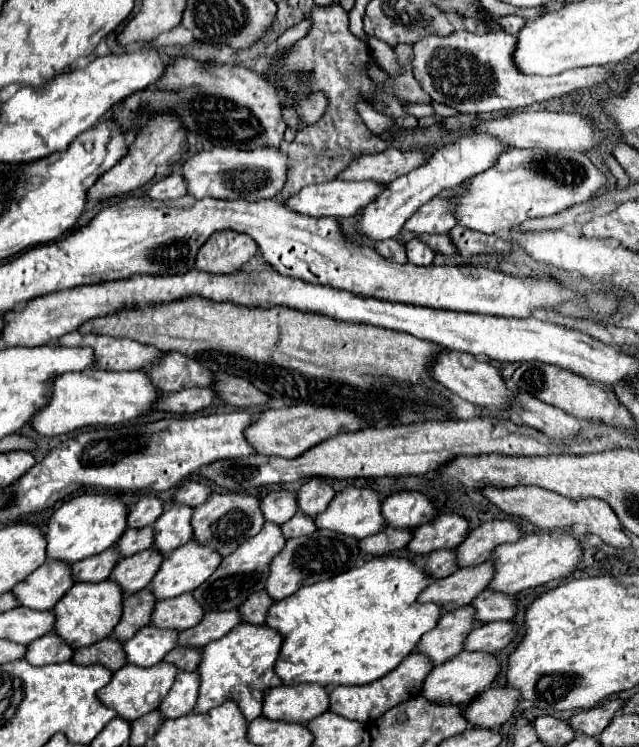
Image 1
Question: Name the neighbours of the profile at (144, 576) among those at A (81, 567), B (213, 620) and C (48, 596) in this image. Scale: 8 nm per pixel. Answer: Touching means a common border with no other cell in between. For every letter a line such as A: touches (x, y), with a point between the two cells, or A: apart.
A: touches (112, 568)
B: apart
C: apart

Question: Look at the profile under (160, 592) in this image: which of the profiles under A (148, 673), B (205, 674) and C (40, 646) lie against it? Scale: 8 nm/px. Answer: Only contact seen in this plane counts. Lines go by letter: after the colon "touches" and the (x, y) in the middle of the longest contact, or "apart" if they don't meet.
A: apart
B: apart
C: apart

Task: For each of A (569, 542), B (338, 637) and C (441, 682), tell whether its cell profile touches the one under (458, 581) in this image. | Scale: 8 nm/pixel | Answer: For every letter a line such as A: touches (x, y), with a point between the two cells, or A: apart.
A: touches (493, 573)
B: touches (428, 602)
C: apart

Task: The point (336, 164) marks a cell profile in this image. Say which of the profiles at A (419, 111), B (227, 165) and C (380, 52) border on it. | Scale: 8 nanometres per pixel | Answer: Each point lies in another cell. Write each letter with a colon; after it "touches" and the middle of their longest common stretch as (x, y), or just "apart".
A: touches (415, 103)
B: touches (286, 174)
C: touches (379, 64)

